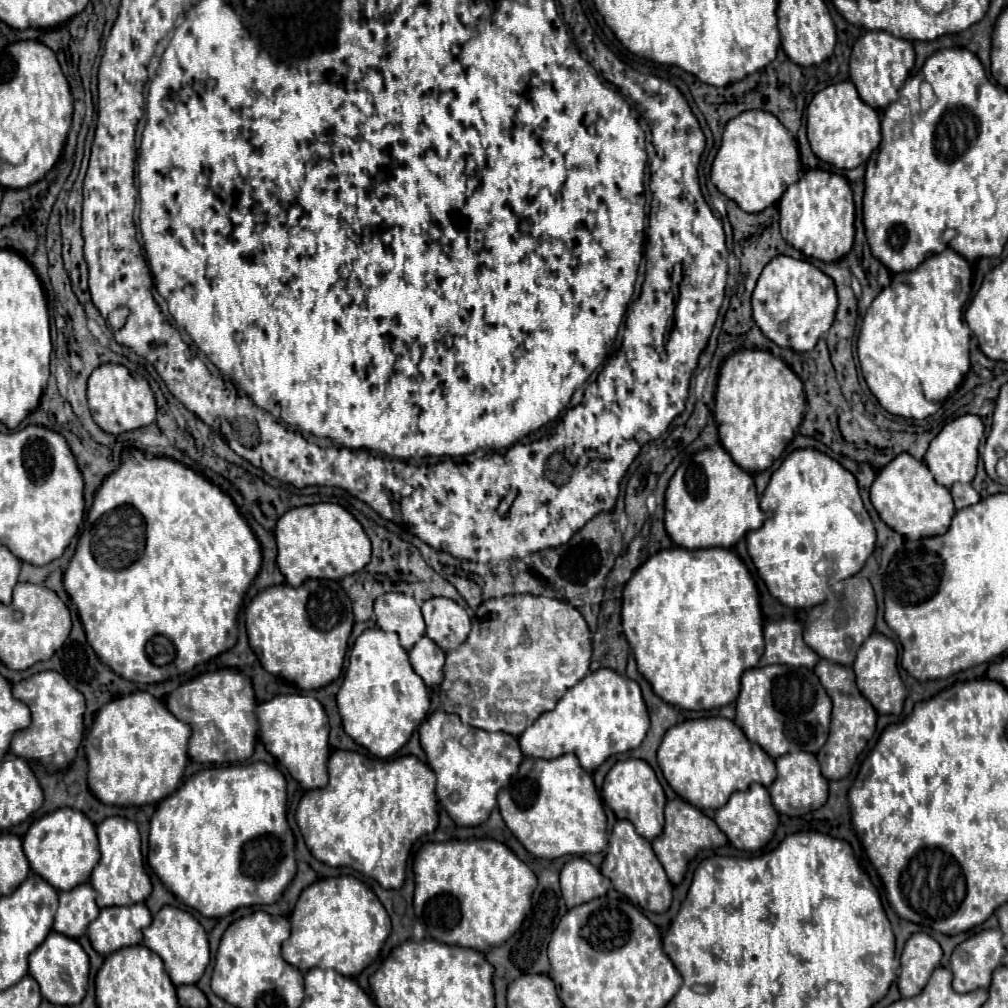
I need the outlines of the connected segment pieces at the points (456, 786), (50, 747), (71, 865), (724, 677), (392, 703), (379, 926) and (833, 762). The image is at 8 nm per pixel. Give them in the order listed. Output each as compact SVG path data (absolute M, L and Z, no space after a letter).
M442 709L420 725L420 743L426 751L428 765L436 773L438 801L458 827L474 827L488 819L496 807L498 789L508 785L524 757L516 737L464 725L458 715L450 715Z
M56 671L34 673L32 677L22 679L20 683L12 685L12 693L16 699L24 701L32 713L32 723L26 729L16 731L12 739L12 745L10 745L12 753L24 759L42 761L52 771L66 769L76 757L76 749L84 733L84 725L82 725L84 697L82 693L76 687L72 687Z
M62 807L52 813L46 813L44 817L36 819L24 835L24 853L30 861L30 867L34 869L34 873L42 875L58 891L70 891L70 887L76 887L78 883L86 883L90 879L90 871L98 863L98 839L94 831L96 831L94 823L78 809Z
M670 547L662 549L656 555L652 555L646 563L642 563L634 575L628 579L622 591L622 629L624 635L634 651L638 671L646 677L646 681L652 685L654 693L664 699L666 703L686 709L686 711L702 711L702 709L716 709L722 705L732 703L738 697L740 691L740 677L746 669L752 669L758 665L758 659L764 651L764 637L762 637L762 613L758 605L758 591L754 585L754 579L748 573L748 567L744 561L726 547L710 547L710 549L684 549L684 547Z
M374 627L356 639L336 703L344 731L372 755L386 759L402 749L412 731L424 721L430 697L426 683L414 673L398 635Z
M326 877L308 885L290 915L292 933L282 945L282 957L298 971L312 967L334 969L346 977L356 977L380 953L390 935L390 917L378 897L356 877Z
M820 659L814 667L814 673L820 677L820 683L826 687L826 693L832 699L832 725L830 725L830 737L826 745L818 751L818 763L822 767L822 775L826 779L842 779L850 773L858 753L866 747L868 739L876 731L876 711L870 707L870 701L858 691L856 677L852 667L830 663L826 659Z

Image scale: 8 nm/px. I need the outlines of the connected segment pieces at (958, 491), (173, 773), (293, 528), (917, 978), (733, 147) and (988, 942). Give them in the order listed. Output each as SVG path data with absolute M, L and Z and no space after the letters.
M954 483L950 487L950 493L952 493L956 509L968 507L968 505L974 505L980 501L980 495L974 491L974 487L970 483Z
M138 691L106 703L86 735L88 785L92 793L110 805L158 803L178 787L188 763L190 725L174 719L168 707L146 691Z
M316 503L288 509L274 527L278 567L286 583L298 587L306 579L342 579L370 561L370 539L354 515L338 503Z
M928 933L910 935L900 957L898 989L902 997L914 997L922 991L932 971L940 965L942 947Z
M744 111L726 123L710 179L718 191L736 201L744 211L760 213L778 203L786 187L798 181L800 169L800 153L794 135L770 111Z
M982 929L960 943L950 957L950 971L954 975L952 987L958 993L968 993L978 987L988 989L994 969L1004 957L1002 931Z

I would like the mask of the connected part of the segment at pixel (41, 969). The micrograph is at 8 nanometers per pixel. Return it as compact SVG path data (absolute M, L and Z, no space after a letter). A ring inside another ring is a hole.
M52 931L46 937L46 941L36 951L32 951L32 955L28 957L28 973L38 981L42 997L46 997L50 1003L78 1005L86 995L88 975L90 975L90 959L76 939L66 939L66 935L58 935L56 931ZM62 971L70 973L72 987L62 981L62 977L60 977Z

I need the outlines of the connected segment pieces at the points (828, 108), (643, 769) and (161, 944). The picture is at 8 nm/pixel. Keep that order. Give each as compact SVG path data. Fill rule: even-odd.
M852 81L828 85L826 89L818 91L806 113L808 141L812 151L816 157L838 169L854 169L866 163L880 143L880 115L870 105L862 103Z
M624 759L618 761L606 775L602 785L602 797L606 805L616 813L618 819L628 819L634 823L636 831L652 841L662 833L664 827L664 803L666 795L664 789L654 773L654 769L644 759Z
M164 905L152 917L150 927L146 927L146 931L144 931L144 945L160 955L160 959L164 961L166 973L170 975L174 985L198 983L198 979L202 977L202 973L210 961L208 935L204 931L204 927L198 923L198 919L192 913L172 907L172 905Z

